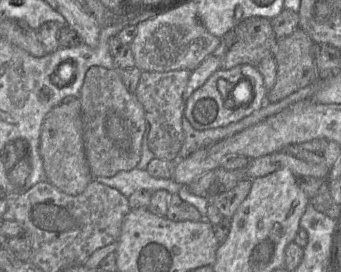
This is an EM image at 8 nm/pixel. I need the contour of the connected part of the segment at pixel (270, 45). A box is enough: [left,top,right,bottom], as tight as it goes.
[221,19,277,69]

